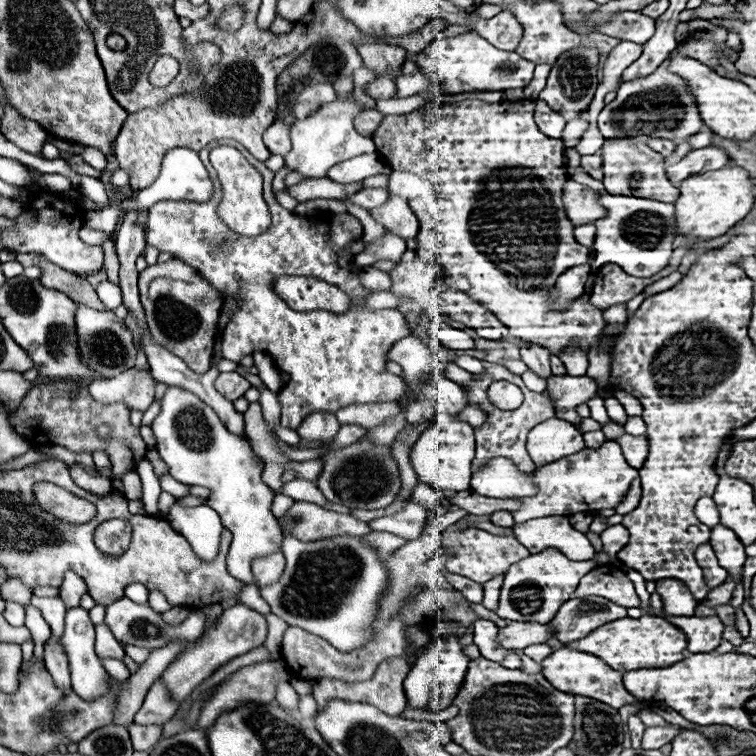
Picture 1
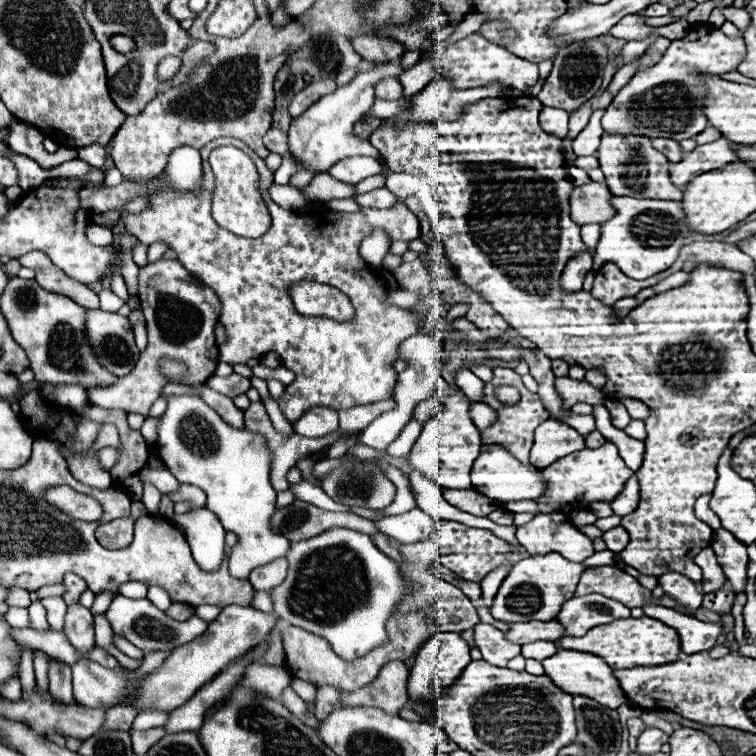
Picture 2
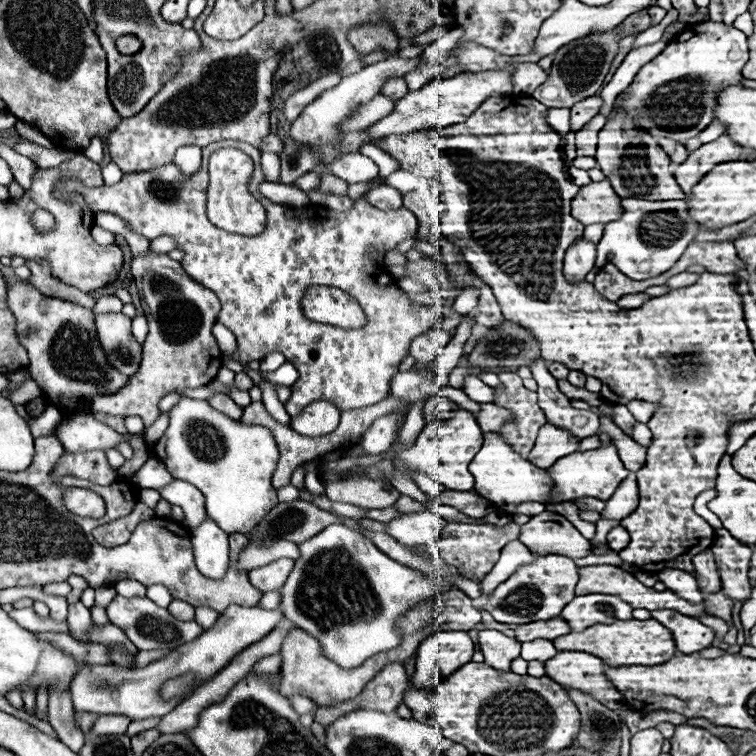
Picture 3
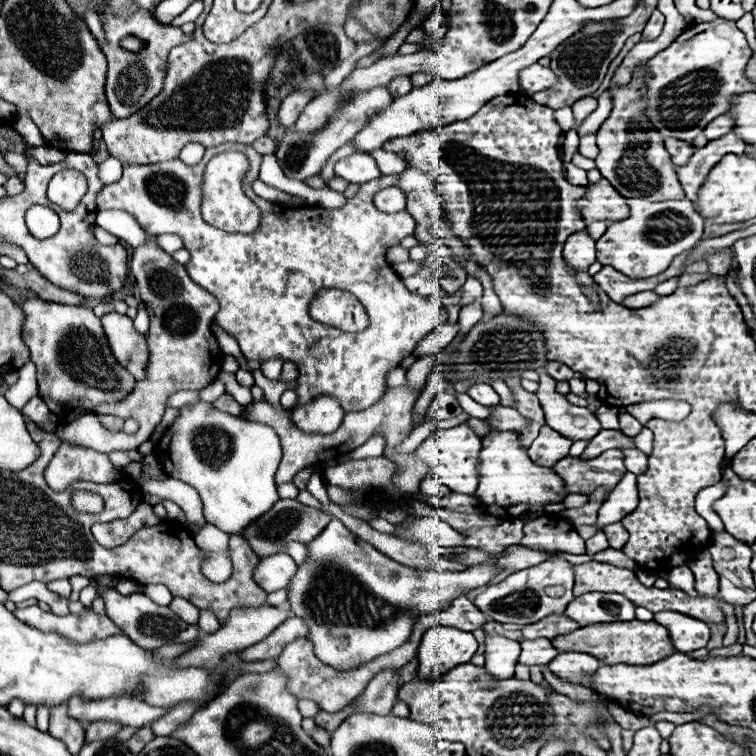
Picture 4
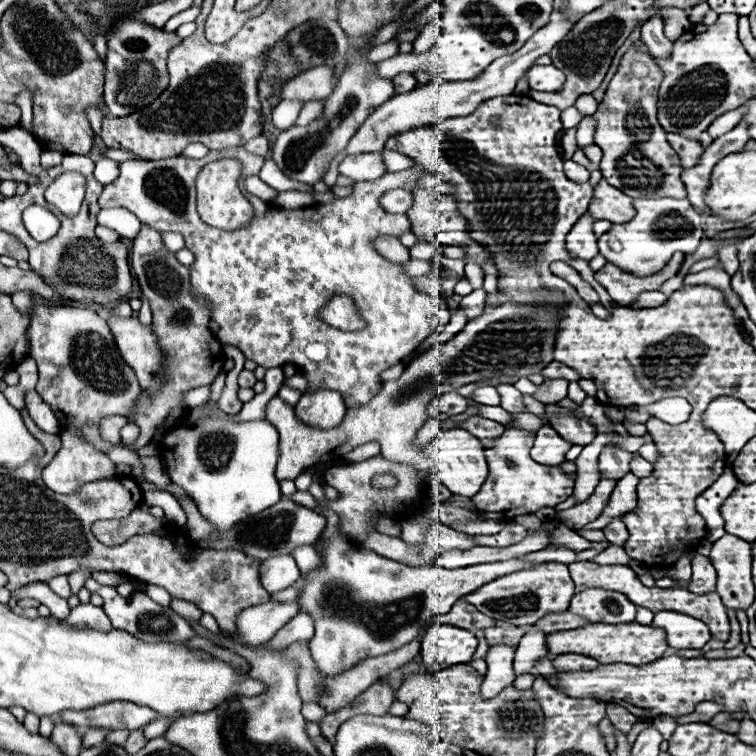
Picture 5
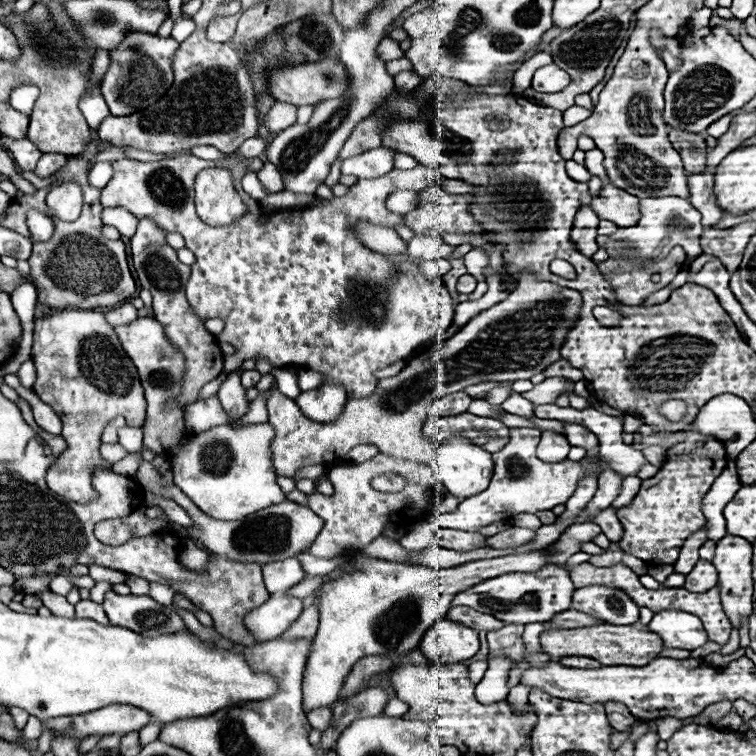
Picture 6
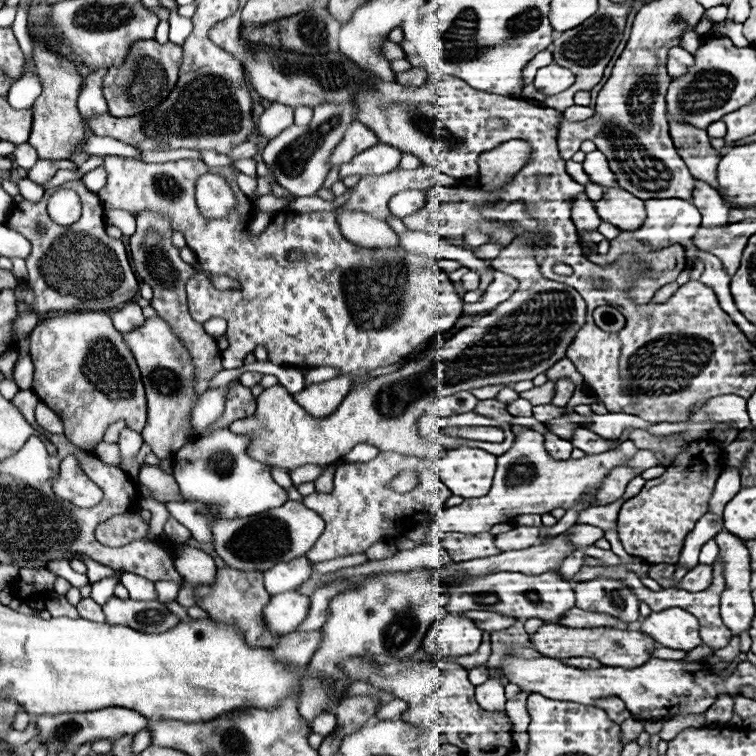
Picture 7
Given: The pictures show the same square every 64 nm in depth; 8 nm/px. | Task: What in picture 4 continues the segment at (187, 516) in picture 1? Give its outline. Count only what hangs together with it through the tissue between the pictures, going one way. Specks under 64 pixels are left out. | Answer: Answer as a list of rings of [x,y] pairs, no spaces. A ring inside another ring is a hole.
[[[204,524],[202,532],[194,536],[196,546],[202,552],[208,552],[208,560],[202,566],[202,572],[212,582],[224,582],[232,574],[232,564],[228,560],[228,534],[218,530],[212,524]]]

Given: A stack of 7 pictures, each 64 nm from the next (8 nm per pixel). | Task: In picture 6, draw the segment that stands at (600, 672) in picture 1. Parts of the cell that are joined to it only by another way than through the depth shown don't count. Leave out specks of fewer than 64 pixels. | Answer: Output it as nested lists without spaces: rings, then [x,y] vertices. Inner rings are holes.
[[[566,656],[560,660],[560,664],[570,666],[570,668],[600,668],[600,664],[592,658],[584,658],[584,656]]]

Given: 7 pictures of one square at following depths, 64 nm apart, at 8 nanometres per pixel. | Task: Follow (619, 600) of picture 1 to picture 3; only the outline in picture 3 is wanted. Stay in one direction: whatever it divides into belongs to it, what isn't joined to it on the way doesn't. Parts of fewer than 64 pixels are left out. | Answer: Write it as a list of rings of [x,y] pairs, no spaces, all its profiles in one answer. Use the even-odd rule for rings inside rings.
[[[606,564],[582,566],[578,570],[578,576],[580,576],[580,580],[576,584],[576,596],[584,596],[584,594],[614,594],[614,596],[624,598],[628,604],[632,604],[632,608],[646,608],[646,610],[662,610],[662,608],[668,608],[668,610],[684,612],[684,616],[694,616],[694,618],[708,614],[704,602],[692,604],[692,602],[680,598],[678,594],[674,594],[672,590],[658,592],[654,588],[646,588],[630,572],[626,572],[622,568],[616,568],[616,566]]]

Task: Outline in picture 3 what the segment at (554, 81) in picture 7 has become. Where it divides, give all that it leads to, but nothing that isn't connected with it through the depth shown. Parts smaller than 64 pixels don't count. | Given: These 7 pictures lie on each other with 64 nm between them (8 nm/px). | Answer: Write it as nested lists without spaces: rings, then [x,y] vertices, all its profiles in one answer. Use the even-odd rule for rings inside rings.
[[[520,64],[512,74],[512,84],[516,94],[532,94],[548,80],[548,72],[542,70],[538,64]]]

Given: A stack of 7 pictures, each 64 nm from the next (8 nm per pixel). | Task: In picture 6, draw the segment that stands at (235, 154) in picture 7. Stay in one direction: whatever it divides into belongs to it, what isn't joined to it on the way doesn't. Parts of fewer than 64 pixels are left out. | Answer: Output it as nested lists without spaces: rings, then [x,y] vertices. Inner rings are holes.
[[[248,138],[236,152],[244,158],[254,158],[254,156],[262,156],[264,148],[266,148],[266,144],[260,138]]]

